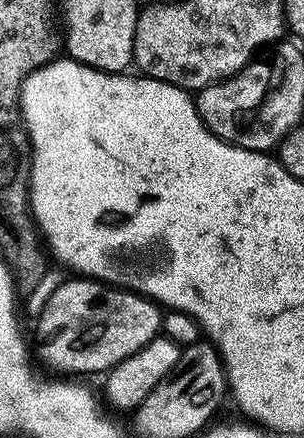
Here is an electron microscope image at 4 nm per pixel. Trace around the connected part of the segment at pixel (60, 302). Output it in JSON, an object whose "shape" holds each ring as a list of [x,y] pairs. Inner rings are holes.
{"shape":[[[71,277],[68,283],[63,283],[51,296],[47,299],[47,304],[43,307],[43,312],[39,315],[39,351],[37,347],[37,355],[43,358],[43,363],[47,367],[52,367],[52,372],[58,373],[63,377],[87,377],[83,375],[99,375],[109,373],[117,365],[121,365],[121,361],[125,361],[129,357],[133,357],[133,353],[141,353],[141,349],[145,349],[145,345],[149,345],[154,339],[160,338],[163,329],[164,308],[160,307],[154,299],[149,299],[145,295],[137,295],[134,291],[120,289],[114,285],[100,283],[98,279],[88,279],[86,277]]]}

